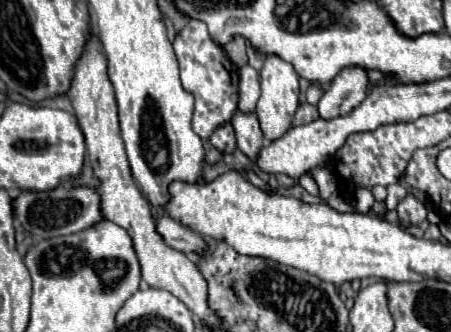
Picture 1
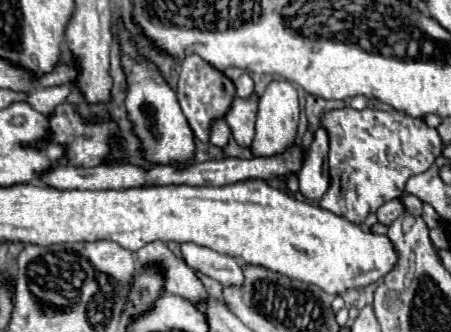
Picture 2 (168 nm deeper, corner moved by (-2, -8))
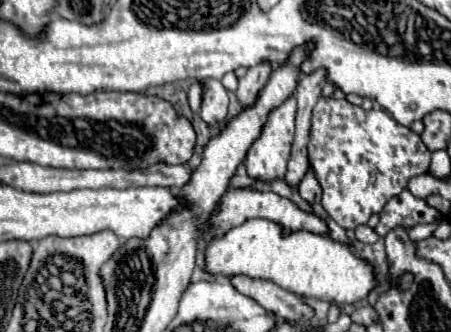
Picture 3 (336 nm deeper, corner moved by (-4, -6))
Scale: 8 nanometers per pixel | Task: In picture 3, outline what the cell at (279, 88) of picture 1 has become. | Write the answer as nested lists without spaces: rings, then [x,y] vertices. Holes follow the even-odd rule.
[[[290,96],[282,106],[274,108],[268,114],[268,122],[260,134],[260,138],[252,144],[246,156],[246,172],[250,178],[260,180],[260,182],[272,182],[278,178],[284,178],[286,174],[286,162],[290,158],[290,146],[294,140],[294,118],[296,118],[296,98]]]

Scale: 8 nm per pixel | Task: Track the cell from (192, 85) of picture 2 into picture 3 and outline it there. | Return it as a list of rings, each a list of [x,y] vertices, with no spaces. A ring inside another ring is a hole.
[[[192,82],[190,90],[188,90],[188,100],[190,100],[190,108],[194,112],[200,112],[200,104],[202,104],[202,86],[198,82]]]

